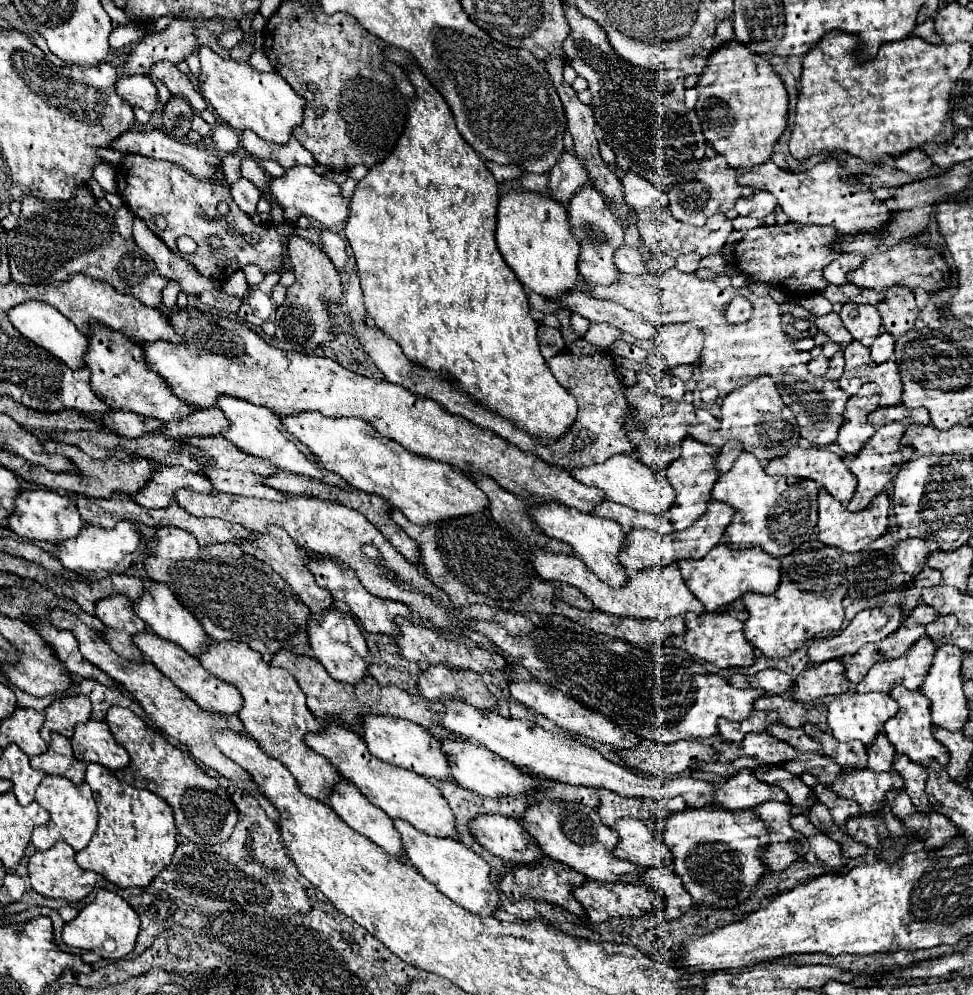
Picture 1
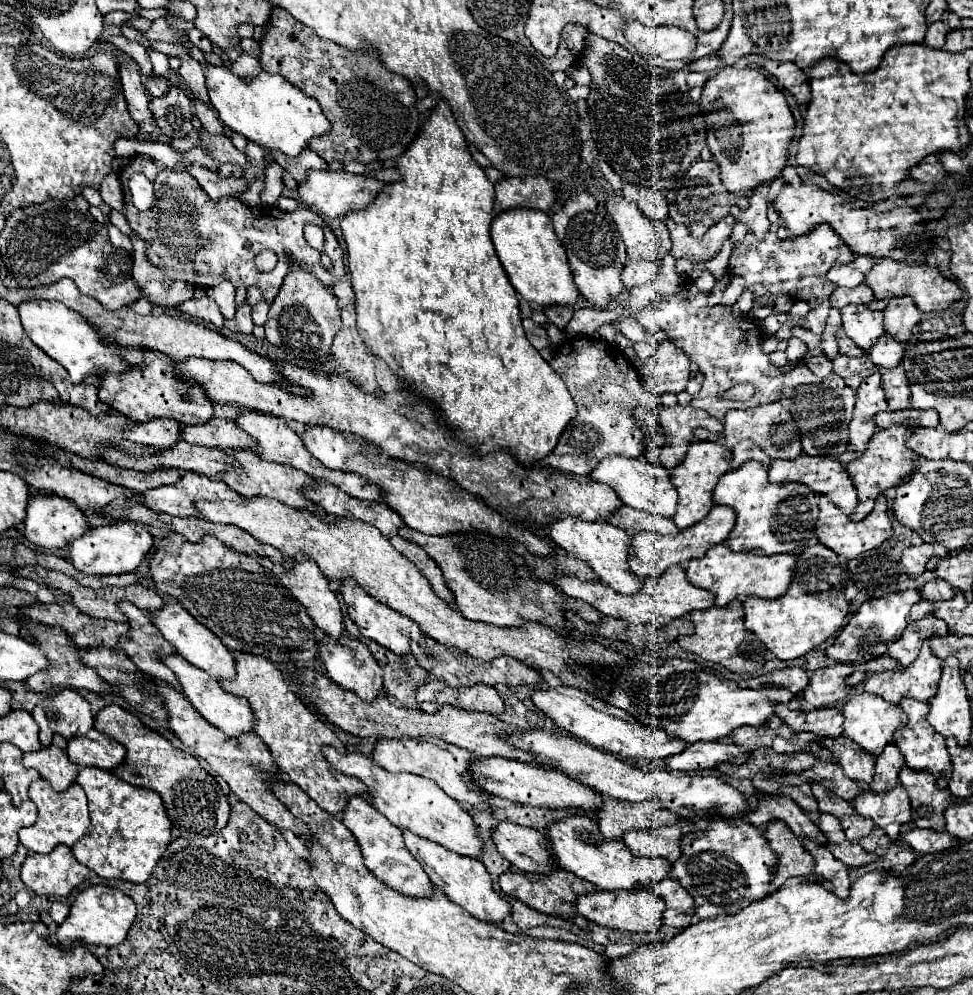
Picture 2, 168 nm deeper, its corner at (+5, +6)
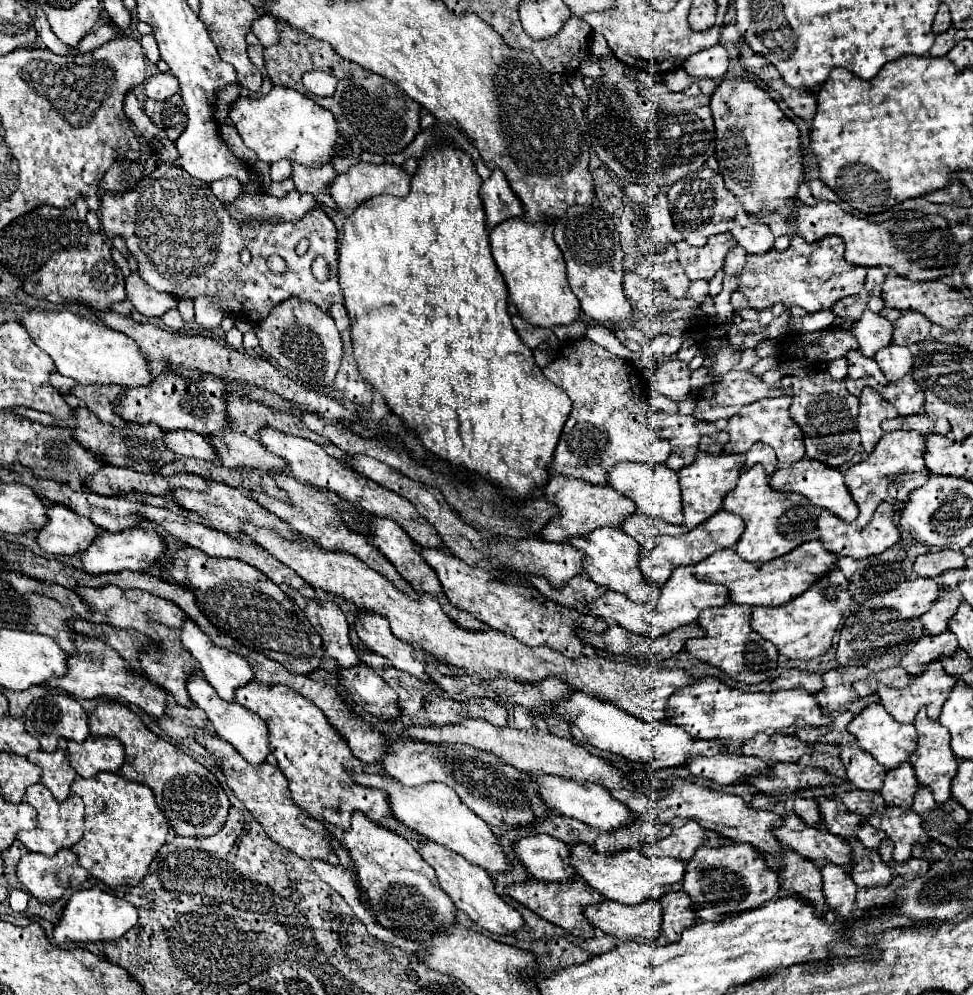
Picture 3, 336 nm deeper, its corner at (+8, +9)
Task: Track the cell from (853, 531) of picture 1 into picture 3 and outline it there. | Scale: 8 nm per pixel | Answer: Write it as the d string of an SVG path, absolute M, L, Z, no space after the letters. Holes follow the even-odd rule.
M881 503L879 509L875 511L871 523L865 529L859 529L855 523L843 523L839 517L831 515L829 511L821 511L819 521L817 521L817 527L819 527L819 533L821 533L823 547L827 551L831 551L835 555L841 555L841 557L865 559L865 557L871 557L871 555L879 555L879 553L887 551L889 547L893 547L895 543L901 541L901 533L897 529L897 523L895 523L893 517L895 517L893 505Z

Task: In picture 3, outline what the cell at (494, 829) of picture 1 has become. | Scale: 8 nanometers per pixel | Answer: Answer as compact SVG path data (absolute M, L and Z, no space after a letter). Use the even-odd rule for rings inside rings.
M535 835L519 839L515 843L515 853L535 879L559 883L577 877L569 861L571 847L563 841L551 839L551 835Z

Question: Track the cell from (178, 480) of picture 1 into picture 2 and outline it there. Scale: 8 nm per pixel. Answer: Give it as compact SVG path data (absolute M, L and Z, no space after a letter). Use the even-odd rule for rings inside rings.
M184 472L176 484L158 486L140 494L140 502L156 512L170 516L196 516L194 500L234 500L242 502L242 496L228 488L222 480L214 480L196 472Z

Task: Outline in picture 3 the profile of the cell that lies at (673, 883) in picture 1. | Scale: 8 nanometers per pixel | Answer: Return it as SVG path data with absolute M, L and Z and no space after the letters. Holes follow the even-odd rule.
M685 891L667 893L661 899L663 905L663 935L669 943L675 943L681 937L681 931L697 923L695 905Z

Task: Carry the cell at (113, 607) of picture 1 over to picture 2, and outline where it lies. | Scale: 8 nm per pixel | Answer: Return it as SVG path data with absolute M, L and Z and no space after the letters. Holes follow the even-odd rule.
M120 600L118 608L128 618L130 626L128 634L120 638L120 648L138 666L140 672L158 678L162 682L168 682L176 690L180 690L174 672L162 664L162 654L174 652L174 646L162 638L156 626L152 626L150 616L146 616L146 612L142 612L140 608L136 608L126 600Z

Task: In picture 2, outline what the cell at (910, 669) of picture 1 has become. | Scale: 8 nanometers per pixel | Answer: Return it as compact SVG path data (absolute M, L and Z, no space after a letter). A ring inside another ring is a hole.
M924 642L918 658L910 666L898 670L874 672L862 682L862 688L866 692L882 696L892 704L898 704L902 696L928 702L934 696L940 670L942 670L940 660L932 654L928 642Z

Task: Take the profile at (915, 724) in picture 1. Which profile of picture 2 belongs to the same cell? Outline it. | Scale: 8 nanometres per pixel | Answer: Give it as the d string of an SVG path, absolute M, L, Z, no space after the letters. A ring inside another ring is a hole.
M902 698L900 700L900 708L908 714L908 724L900 726L900 730L894 732L894 744L898 746L898 750L902 752L906 764L914 770L930 770L930 774L936 776L936 782L940 788L946 788L950 774L952 774L952 762L950 762L950 754L946 748L946 740L926 722L926 714L928 714L928 704L914 700L914 698Z

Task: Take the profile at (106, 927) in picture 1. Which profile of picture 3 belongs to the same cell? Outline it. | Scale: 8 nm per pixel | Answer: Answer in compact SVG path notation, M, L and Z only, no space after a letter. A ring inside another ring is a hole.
M91 887L85 891L75 891L71 895L71 899L65 905L65 911L59 919L59 923L55 925L55 943L63 943L63 941L115 941L119 937L123 937L133 925L137 925L137 909L125 901L119 899L99 887Z

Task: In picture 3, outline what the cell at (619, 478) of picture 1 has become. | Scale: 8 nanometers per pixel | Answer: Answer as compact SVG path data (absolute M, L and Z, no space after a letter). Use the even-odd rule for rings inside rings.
M619 463L611 469L609 485L629 497L639 511L649 517L663 519L673 525L683 525L681 511L681 491L679 491L679 475L671 471L667 465L645 465L645 463Z

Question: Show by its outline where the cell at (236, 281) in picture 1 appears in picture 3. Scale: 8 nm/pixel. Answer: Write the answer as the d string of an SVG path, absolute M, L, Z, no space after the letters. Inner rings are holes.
M197 299L195 301L195 321L201 327L219 327L223 319L223 311L219 311L219 307L215 307L215 301L211 299Z

